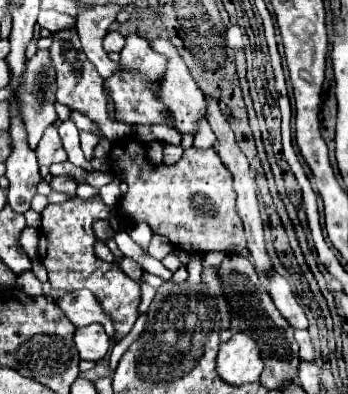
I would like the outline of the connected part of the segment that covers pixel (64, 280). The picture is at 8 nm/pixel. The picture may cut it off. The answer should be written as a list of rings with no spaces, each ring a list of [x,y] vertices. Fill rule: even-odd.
[[[96,193],[92,199],[74,197],[66,203],[48,205],[42,213],[40,229],[40,261],[48,269],[48,281],[56,289],[90,289],[100,299],[102,307],[112,315],[116,327],[116,341],[126,337],[138,319],[140,305],[140,285],[134,283],[116,263],[104,263],[94,255],[94,231],[92,225],[98,219],[110,217],[110,207]]]

